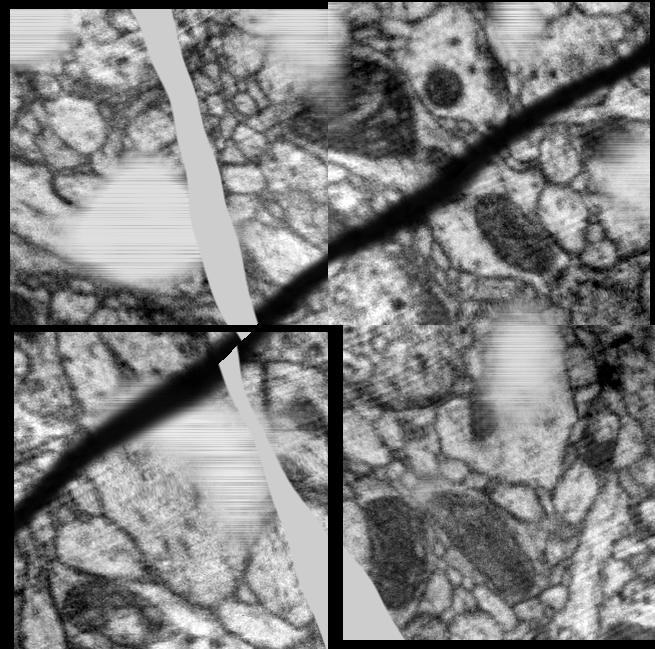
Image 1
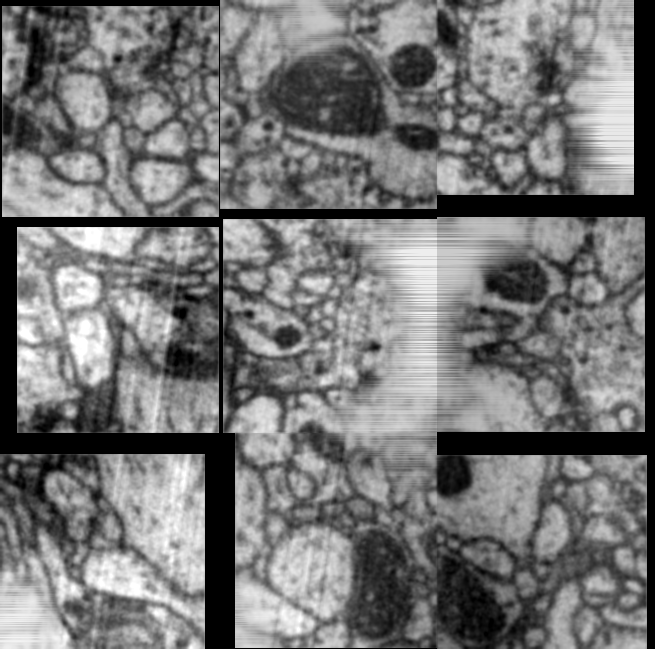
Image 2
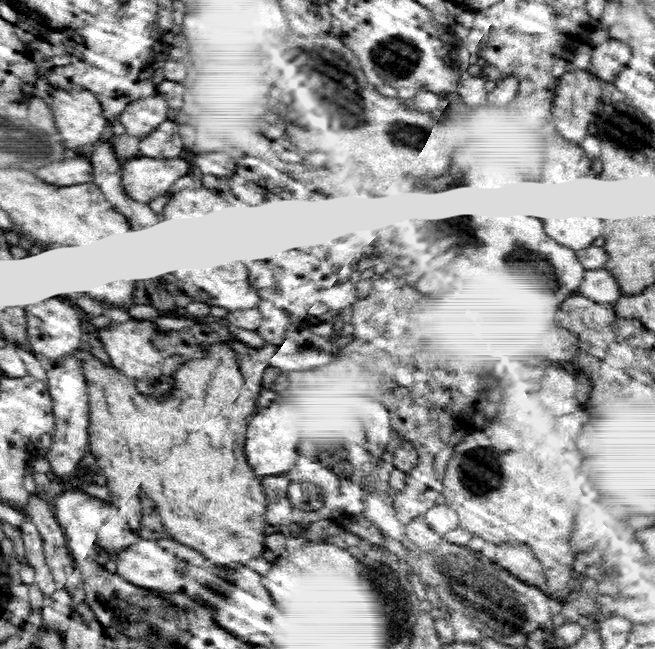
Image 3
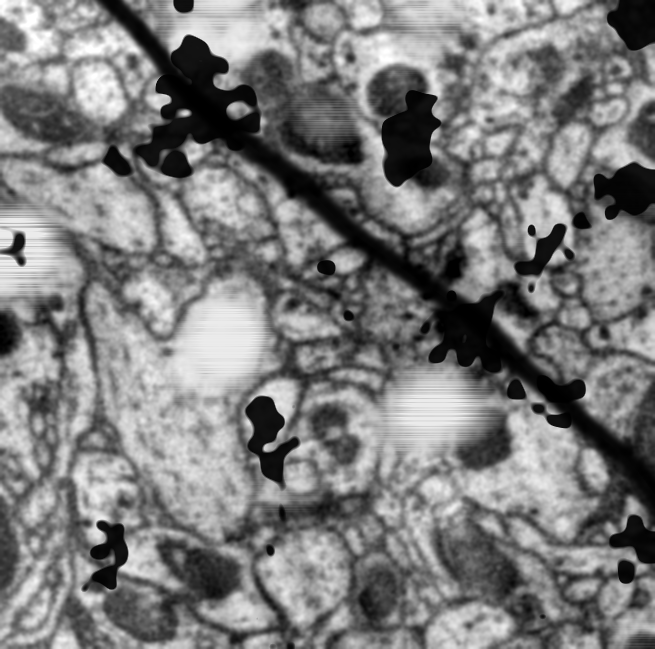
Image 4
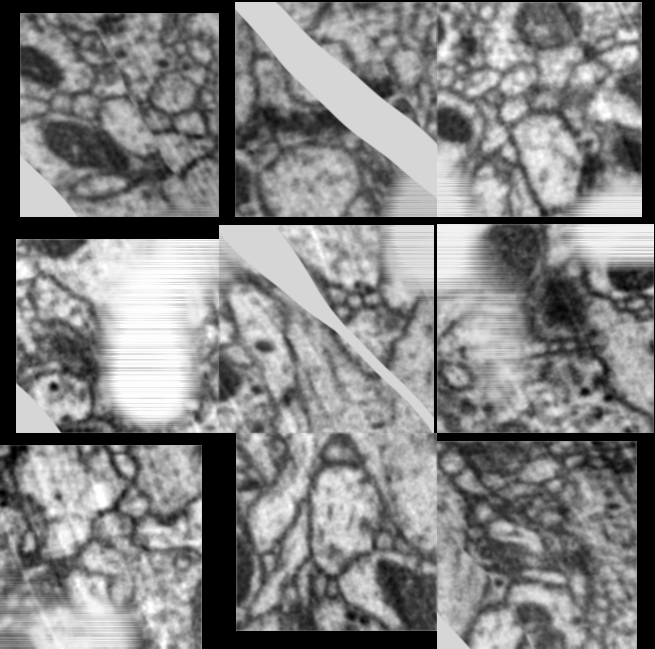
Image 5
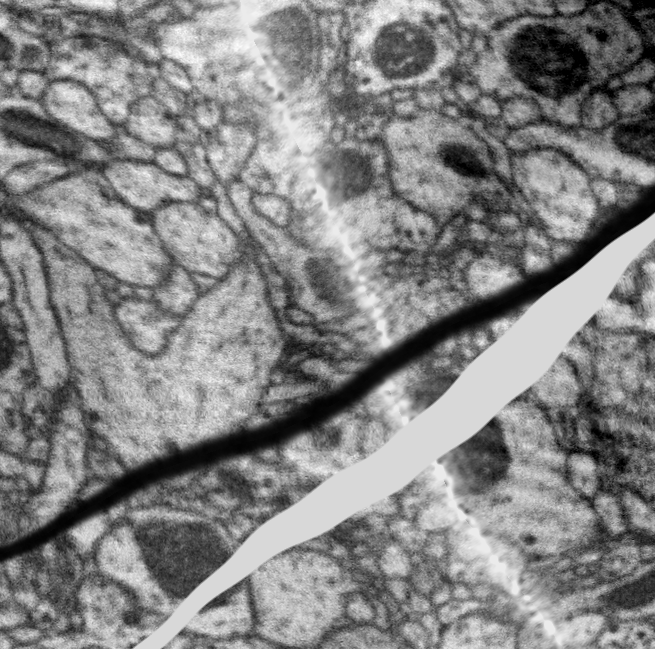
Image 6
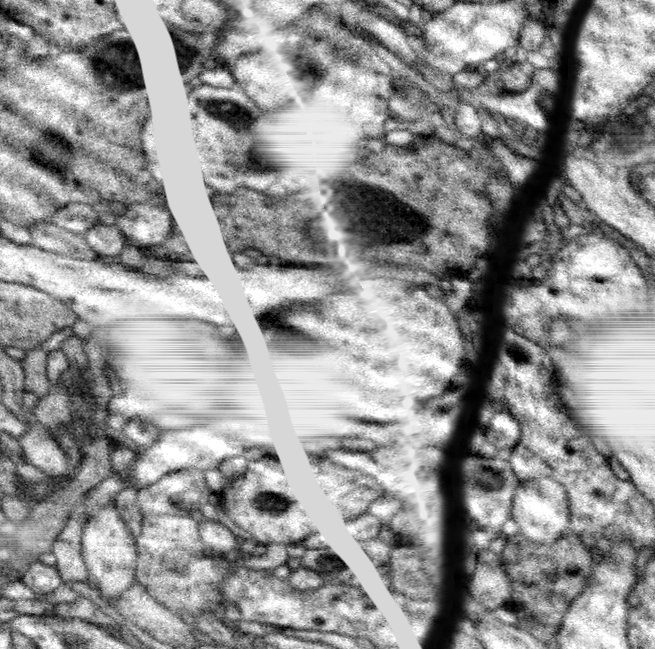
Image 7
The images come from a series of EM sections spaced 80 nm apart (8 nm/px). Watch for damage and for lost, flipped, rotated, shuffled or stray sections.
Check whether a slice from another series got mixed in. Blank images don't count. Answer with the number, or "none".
7

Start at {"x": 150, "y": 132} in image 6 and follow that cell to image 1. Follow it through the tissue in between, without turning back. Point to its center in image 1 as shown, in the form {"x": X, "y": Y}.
{"x": 153, "y": 131}

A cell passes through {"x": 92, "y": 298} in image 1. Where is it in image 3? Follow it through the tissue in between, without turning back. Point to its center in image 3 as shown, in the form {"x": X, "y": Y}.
{"x": 56, "y": 329}

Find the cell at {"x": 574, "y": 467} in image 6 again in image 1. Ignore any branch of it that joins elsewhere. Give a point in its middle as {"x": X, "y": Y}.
{"x": 574, "y": 495}

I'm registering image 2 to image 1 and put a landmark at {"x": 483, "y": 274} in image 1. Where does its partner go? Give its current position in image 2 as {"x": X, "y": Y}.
{"x": 474, "y": 308}

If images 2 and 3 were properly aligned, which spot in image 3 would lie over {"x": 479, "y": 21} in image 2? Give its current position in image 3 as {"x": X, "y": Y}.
{"x": 482, "y": 22}

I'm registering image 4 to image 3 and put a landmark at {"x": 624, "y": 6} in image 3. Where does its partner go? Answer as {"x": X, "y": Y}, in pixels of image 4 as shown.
{"x": 618, "y": 66}

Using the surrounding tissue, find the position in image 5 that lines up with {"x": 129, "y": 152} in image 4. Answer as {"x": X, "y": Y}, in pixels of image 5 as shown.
{"x": 161, "y": 181}

